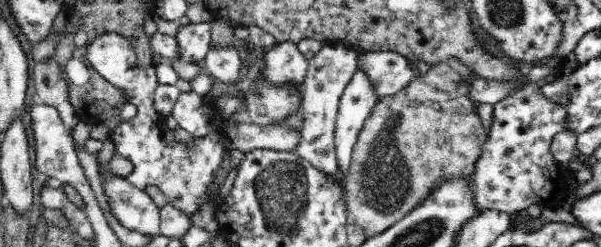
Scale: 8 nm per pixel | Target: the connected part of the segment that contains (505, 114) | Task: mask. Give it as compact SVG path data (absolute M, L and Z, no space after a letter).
M531 81L524 86L524 89L512 92L493 105L492 124L487 132L488 139L480 157L476 160L474 173L469 176L469 189L473 193L473 202L477 211L493 209L515 215L534 203L540 205L542 209L558 209L572 192L568 190L568 185L574 181L574 173L554 160L550 150L555 135L564 130L566 108L551 102L540 89L541 84Z

